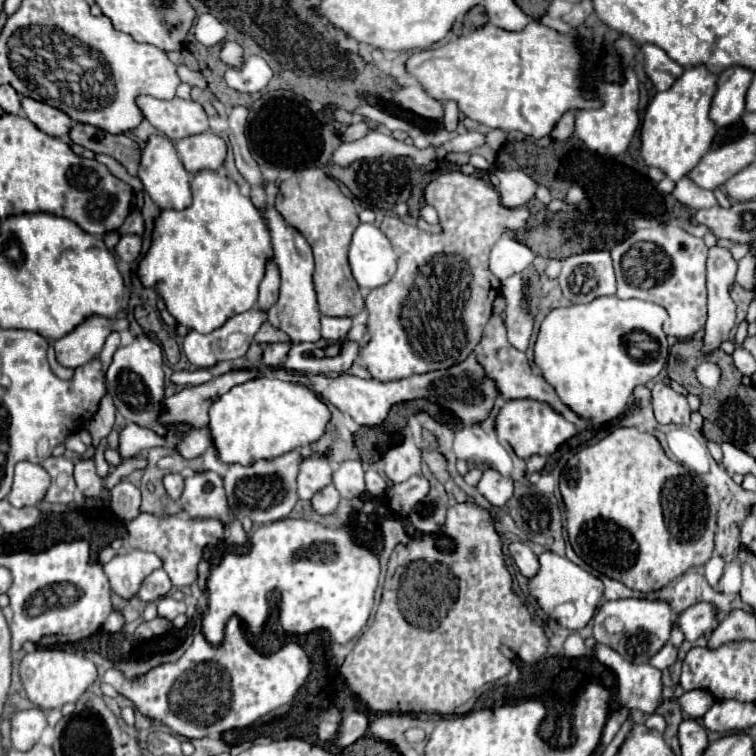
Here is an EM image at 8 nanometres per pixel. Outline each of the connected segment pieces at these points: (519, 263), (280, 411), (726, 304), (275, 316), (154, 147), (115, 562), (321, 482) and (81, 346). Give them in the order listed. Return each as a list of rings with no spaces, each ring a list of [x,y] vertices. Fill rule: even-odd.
[[[524,224],[522,228],[516,228],[516,230],[504,230],[502,236],[498,238],[496,246],[492,248],[492,252],[490,252],[490,270],[492,270],[492,274],[494,274],[498,280],[506,280],[508,276],[512,276],[512,274],[516,274],[516,272],[522,272],[522,268],[526,268],[526,266],[530,266],[530,264],[534,262],[532,250],[530,250],[524,242],[518,242],[516,238],[513,238],[513,233],[524,229],[525,226],[526,224]]]
[[[270,376],[234,386],[210,408],[210,436],[224,464],[250,466],[258,460],[278,458],[302,444],[316,442],[330,420],[328,406],[308,388]]]
[[[714,246],[708,252],[708,322],[706,322],[706,334],[704,334],[704,352],[712,352],[720,346],[720,342],[728,340],[728,332],[734,326],[736,318],[736,306],[728,294],[732,282],[736,276],[736,260],[728,252],[728,248]]]
[[[268,206],[264,212],[264,218],[268,222],[270,234],[272,234],[272,246],[276,254],[276,264],[280,268],[282,286],[280,286],[280,300],[268,310],[268,322],[282,328],[292,342],[318,342],[320,340],[320,314],[316,306],[316,294],[312,286],[312,250],[304,236],[288,226],[284,218],[274,210],[274,206]]]
[[[154,134],[148,138],[146,148],[142,150],[142,160],[140,160],[140,170],[138,170],[138,178],[144,184],[144,190],[150,194],[150,198],[154,200],[154,204],[158,208],[174,208],[174,210],[182,210],[188,208],[192,202],[192,194],[190,194],[190,174],[184,170],[176,148],[172,144],[172,140],[168,140],[166,136]]]
[[[130,550],[126,554],[114,556],[108,564],[104,564],[104,572],[110,580],[110,588],[122,598],[134,598],[142,580],[162,562],[152,552]]]
[[[310,456],[306,464],[302,464],[302,472],[298,474],[298,496],[302,500],[310,500],[318,490],[332,482],[332,466],[326,458]]]
[[[88,316],[80,326],[76,326],[66,336],[54,342],[56,358],[60,364],[78,368],[100,354],[104,340],[112,332],[122,332],[128,328],[126,318],[104,318],[104,316]]]

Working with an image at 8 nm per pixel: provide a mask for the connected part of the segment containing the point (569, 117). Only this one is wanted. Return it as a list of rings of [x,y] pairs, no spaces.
[[[568,110],[568,112],[558,120],[558,124],[556,124],[554,130],[550,132],[550,136],[556,138],[556,140],[566,140],[566,138],[572,136],[572,132],[574,132],[574,112]]]

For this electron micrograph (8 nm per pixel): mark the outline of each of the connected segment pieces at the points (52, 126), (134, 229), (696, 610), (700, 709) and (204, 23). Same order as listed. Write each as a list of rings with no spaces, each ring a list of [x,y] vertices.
[[[22,98],[22,110],[28,120],[32,120],[42,132],[50,136],[64,136],[70,130],[72,120],[54,106],[48,106],[34,98]]]
[[[130,212],[130,214],[128,214],[128,218],[124,220],[124,224],[120,226],[120,230],[118,230],[118,232],[122,235],[128,233],[142,235],[144,229],[144,220],[142,220],[140,212]]]
[[[698,602],[698,604],[690,606],[688,610],[684,610],[680,614],[678,626],[686,634],[686,640],[694,642],[700,636],[706,636],[708,632],[714,630],[716,616],[718,616],[718,610],[716,610],[714,604],[710,604],[710,602]]]
[[[690,690],[690,692],[686,692],[682,698],[678,698],[678,702],[680,702],[682,710],[684,710],[690,718],[700,720],[700,718],[706,714],[706,710],[708,710],[716,700],[710,696],[710,692]]]
[[[202,14],[196,22],[196,30],[200,30],[200,42],[204,46],[214,46],[226,38],[226,28],[212,14]]]

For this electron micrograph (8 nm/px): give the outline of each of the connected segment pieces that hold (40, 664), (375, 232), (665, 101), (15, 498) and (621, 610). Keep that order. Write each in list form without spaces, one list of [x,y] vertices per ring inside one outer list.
[[[38,648],[30,654],[26,654],[20,662],[20,676],[22,684],[26,688],[26,696],[32,704],[44,710],[62,708],[68,702],[76,702],[86,688],[96,680],[96,664],[88,658],[82,658],[74,652],[64,650],[50,650],[50,648]]]
[[[360,224],[350,244],[350,268],[362,288],[378,288],[396,272],[396,256],[386,234],[374,224]]]
[[[706,66],[686,68],[684,74],[672,84],[672,88],[668,88],[666,92],[658,92],[650,100],[644,112],[640,128],[640,156],[648,166],[664,170],[666,176],[674,182],[686,176],[710,150],[712,138],[716,134],[716,124],[710,118],[710,104],[716,94],[716,84],[718,76]]]
[[[20,462],[16,464],[14,484],[6,500],[16,508],[34,506],[38,500],[44,498],[48,486],[50,486],[50,476],[40,464]]]
[[[626,598],[612,600],[600,606],[594,616],[594,638],[600,644],[614,648],[632,664],[646,664],[668,642],[672,632],[672,608],[666,600]]]

